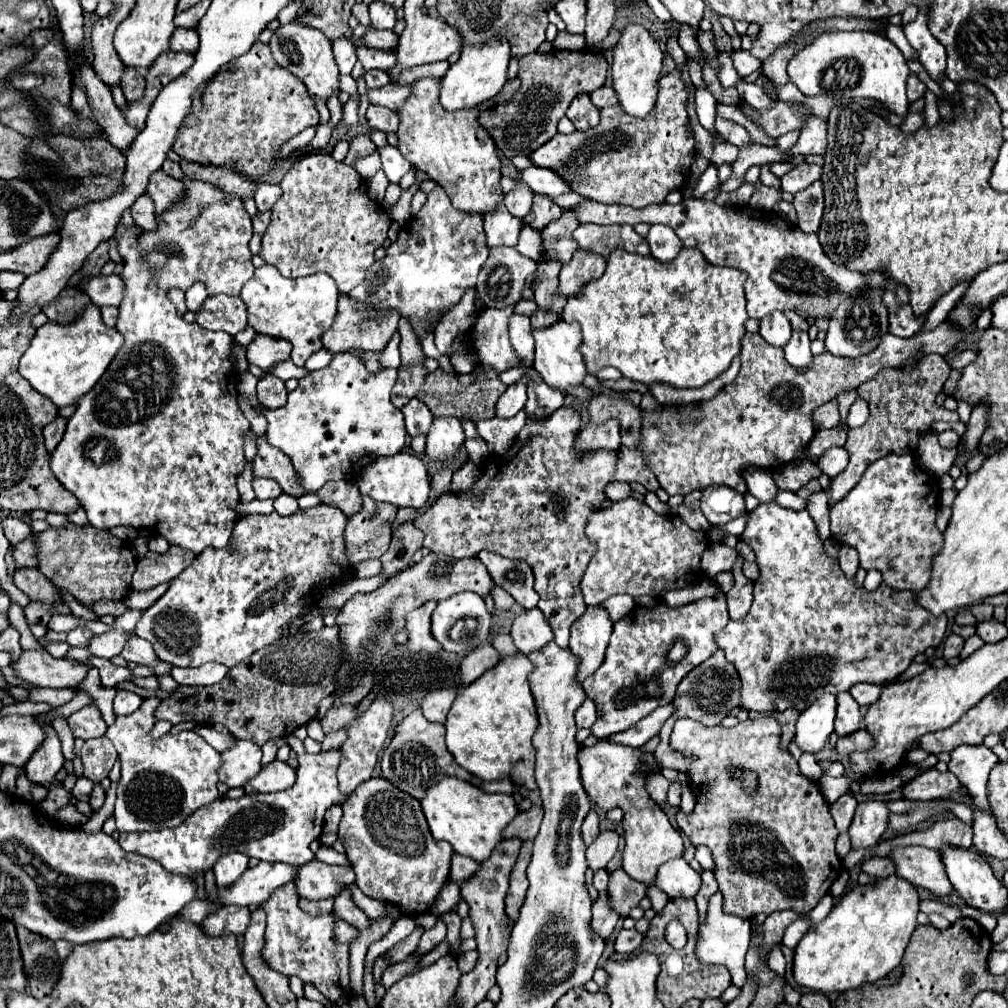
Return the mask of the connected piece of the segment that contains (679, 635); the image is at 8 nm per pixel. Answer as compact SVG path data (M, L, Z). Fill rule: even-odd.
M723 593L705 597L681 607L657 605L653 609L637 607L627 617L613 625L613 635L605 653L603 665L583 681L583 689L597 705L597 721L591 727L593 735L605 739L613 733L627 731L637 721L647 717L655 707L673 701L679 681L699 663L709 659L717 651L715 633L729 623L727 601ZM675 643L683 643L685 655L679 661L669 657ZM637 685L645 687L645 695L637 691Z

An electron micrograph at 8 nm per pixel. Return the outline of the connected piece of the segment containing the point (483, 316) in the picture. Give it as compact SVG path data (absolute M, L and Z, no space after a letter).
M485 309L477 315L473 325L473 337L469 339L479 361L491 365L497 373L503 373L519 363L507 335L507 323L513 309Z

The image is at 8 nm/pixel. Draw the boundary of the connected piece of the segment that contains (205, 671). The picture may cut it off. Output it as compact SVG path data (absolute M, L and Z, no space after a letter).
M205 663L197 669L193 669L193 667L187 667L187 669L173 667L171 675L181 685L203 685L203 687L207 687L207 685L219 683L227 675L227 671L229 669L221 663Z

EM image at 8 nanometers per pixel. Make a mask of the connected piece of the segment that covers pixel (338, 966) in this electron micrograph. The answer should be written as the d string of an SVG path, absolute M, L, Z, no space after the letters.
M293 883L279 887L265 903L267 933L265 947L261 951L265 963L283 975L297 975L301 981L313 983L329 1001L337 1003L351 997L349 985L349 945L333 941L333 927L337 921L335 913L309 917L299 909L299 895Z

